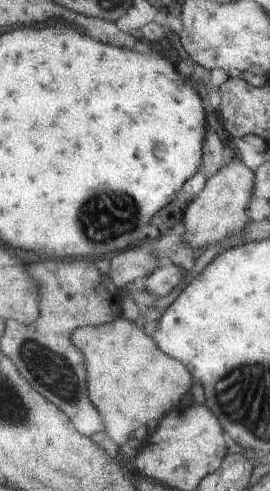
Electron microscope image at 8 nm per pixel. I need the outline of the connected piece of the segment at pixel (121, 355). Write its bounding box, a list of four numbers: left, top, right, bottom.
[73,317,193,445]

